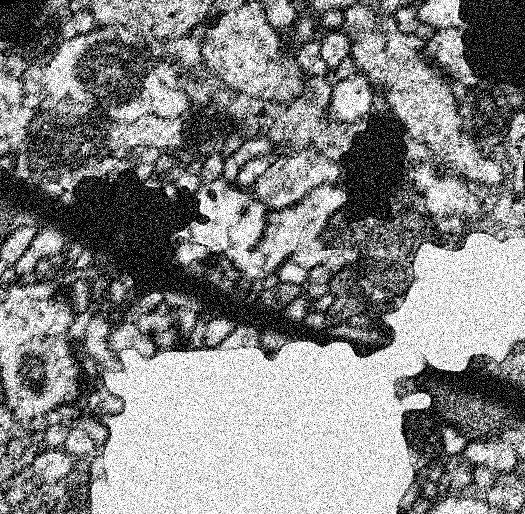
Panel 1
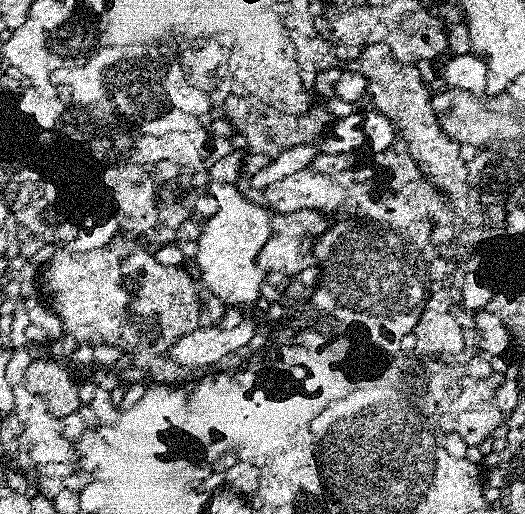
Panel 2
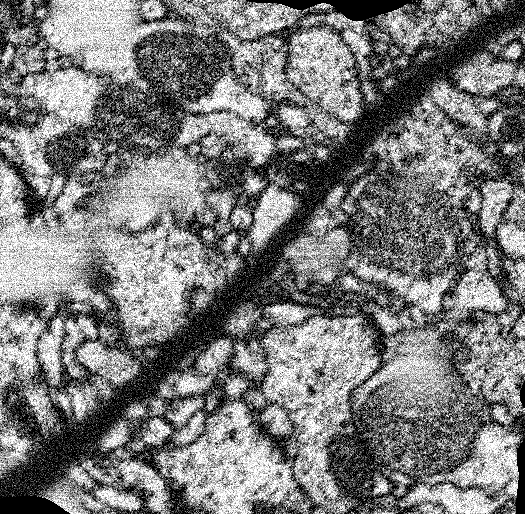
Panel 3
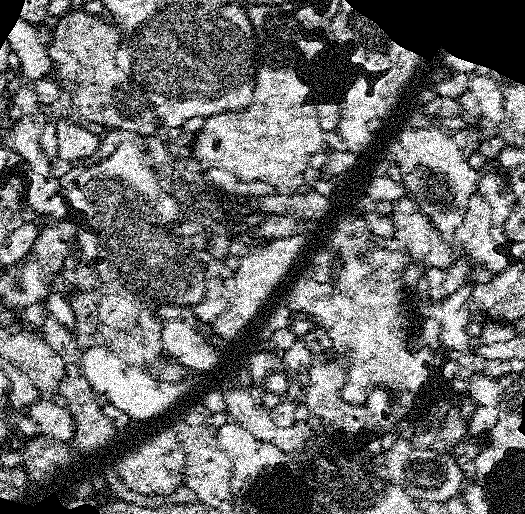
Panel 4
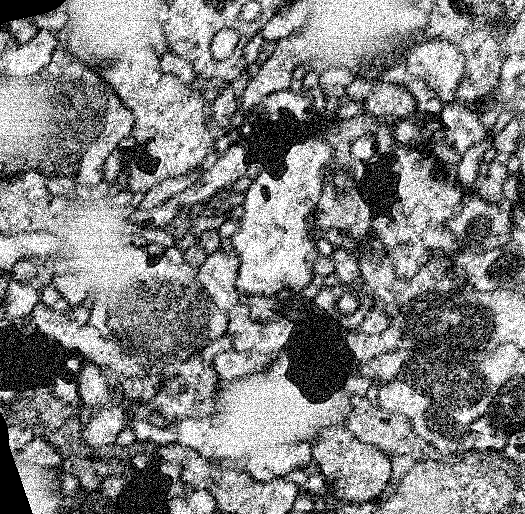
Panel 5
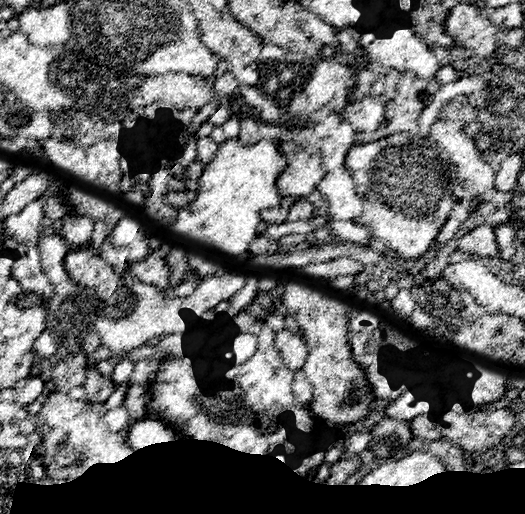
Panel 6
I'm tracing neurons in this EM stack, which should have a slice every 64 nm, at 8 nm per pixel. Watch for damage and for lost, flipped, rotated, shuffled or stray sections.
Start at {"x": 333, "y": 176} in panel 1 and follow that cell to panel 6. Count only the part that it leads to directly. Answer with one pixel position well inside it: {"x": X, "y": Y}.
{"x": 369, "y": 115}

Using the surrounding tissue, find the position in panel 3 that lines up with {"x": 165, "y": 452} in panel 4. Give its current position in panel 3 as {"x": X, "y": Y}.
{"x": 309, "y": 75}

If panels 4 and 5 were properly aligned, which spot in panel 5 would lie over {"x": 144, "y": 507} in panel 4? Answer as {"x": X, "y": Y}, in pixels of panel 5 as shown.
{"x": 381, "y": 506}

